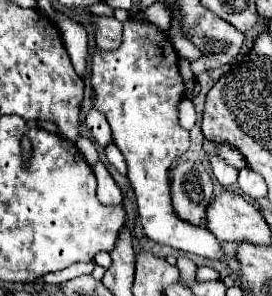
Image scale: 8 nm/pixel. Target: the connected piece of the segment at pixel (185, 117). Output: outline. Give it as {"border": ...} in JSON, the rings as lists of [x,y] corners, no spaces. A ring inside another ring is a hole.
{"border":[[[183,97],[183,101],[179,103],[179,123],[185,129],[191,129],[195,125],[195,109],[193,109],[193,101],[189,97]]]}

